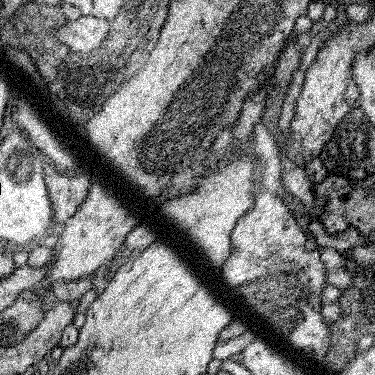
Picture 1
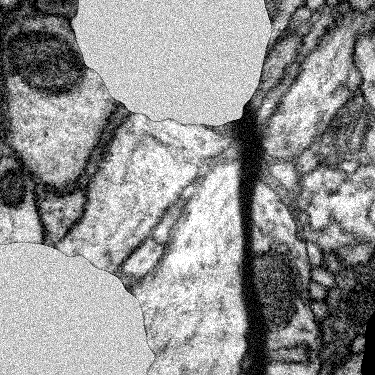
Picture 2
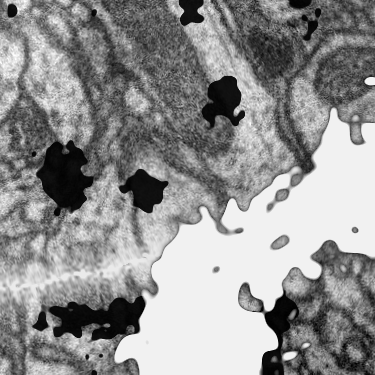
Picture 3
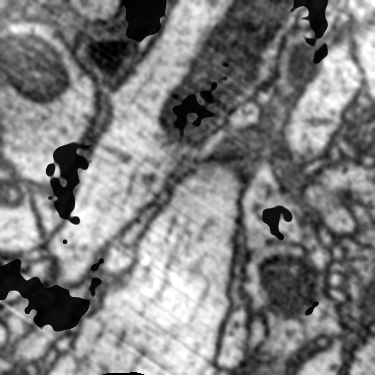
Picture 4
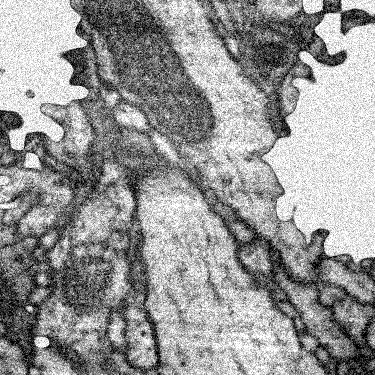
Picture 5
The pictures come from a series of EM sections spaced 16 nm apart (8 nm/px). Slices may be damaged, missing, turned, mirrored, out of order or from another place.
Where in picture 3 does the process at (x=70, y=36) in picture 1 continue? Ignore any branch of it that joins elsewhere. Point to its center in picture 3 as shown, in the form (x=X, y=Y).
(x=273, y=5)

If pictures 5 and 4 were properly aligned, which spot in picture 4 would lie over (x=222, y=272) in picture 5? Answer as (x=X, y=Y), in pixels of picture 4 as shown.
(x=152, y=272)

